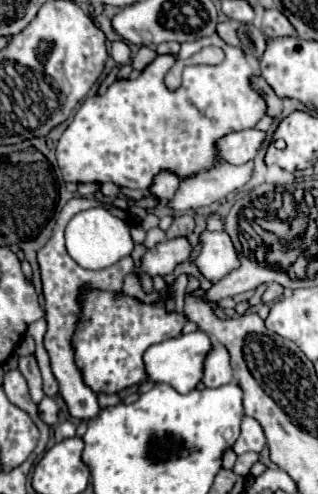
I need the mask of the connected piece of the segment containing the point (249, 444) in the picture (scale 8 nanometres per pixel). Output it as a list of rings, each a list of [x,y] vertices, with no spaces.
[[[244,416],[242,418],[242,430],[240,430],[240,436],[238,440],[234,442],[232,450],[236,454],[244,454],[244,452],[262,452],[262,448],[266,446],[266,438],[264,438],[264,432],[262,432],[262,426],[250,418],[250,416]]]

